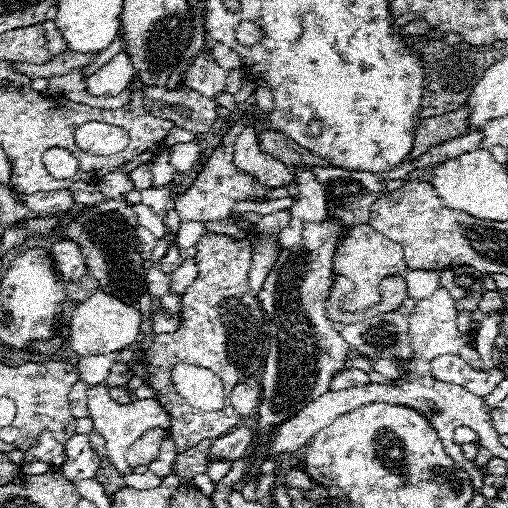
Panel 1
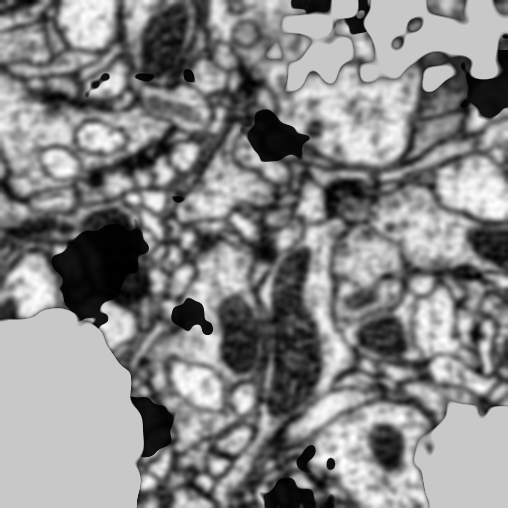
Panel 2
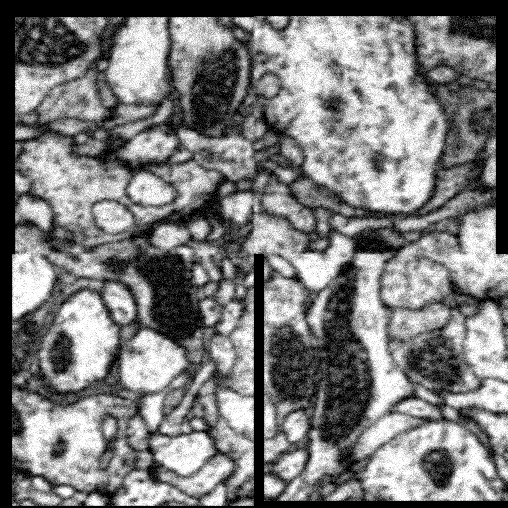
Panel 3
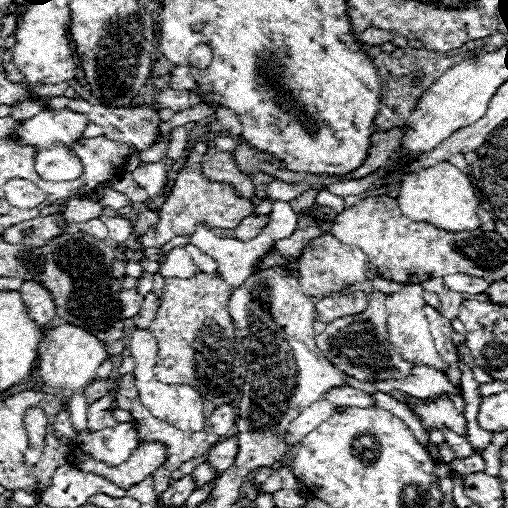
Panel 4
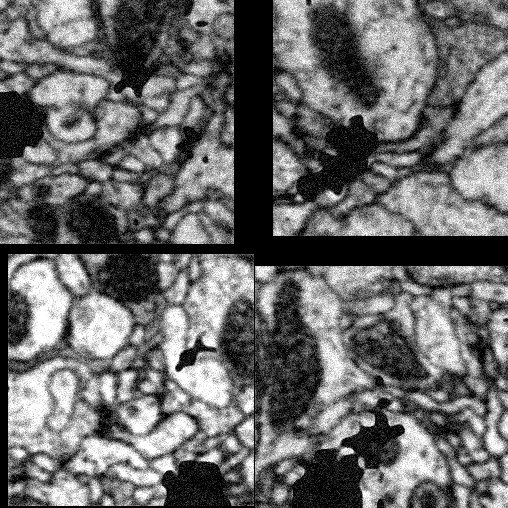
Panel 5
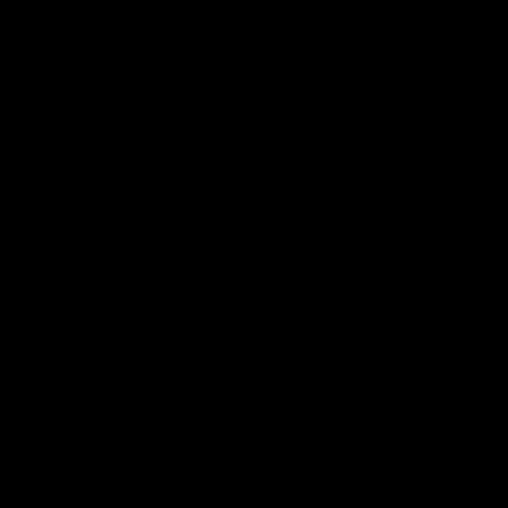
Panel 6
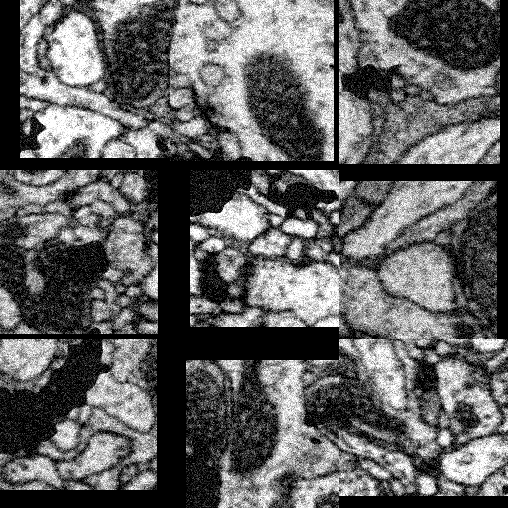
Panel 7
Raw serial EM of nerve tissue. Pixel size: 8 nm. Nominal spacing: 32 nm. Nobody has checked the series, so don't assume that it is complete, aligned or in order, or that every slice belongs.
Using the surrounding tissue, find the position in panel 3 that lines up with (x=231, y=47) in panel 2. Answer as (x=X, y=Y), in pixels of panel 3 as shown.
(x=255, y=97)

